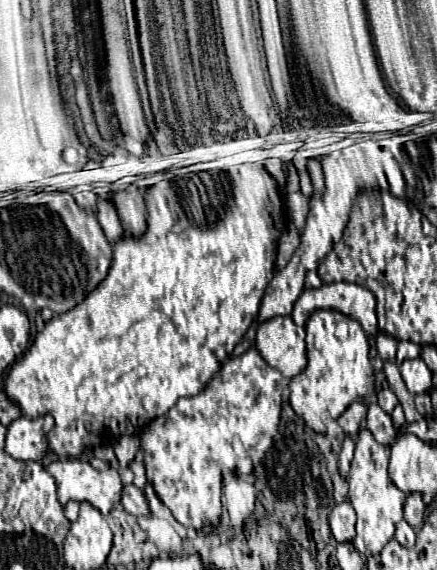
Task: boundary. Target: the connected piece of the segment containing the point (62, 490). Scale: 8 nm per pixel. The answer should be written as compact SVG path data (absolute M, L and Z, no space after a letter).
M54 460L46 466L46 472L56 480L58 502L62 502L62 504L66 504L68 500L74 500L78 504L88 502L94 508L98 508L104 516L114 508L114 504L118 502L120 490L122 490L122 480L120 480L116 466L110 466L106 472L100 472L82 460Z

